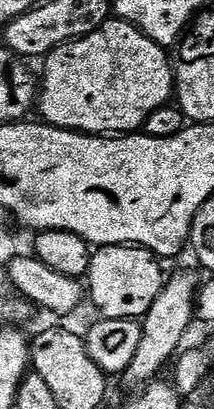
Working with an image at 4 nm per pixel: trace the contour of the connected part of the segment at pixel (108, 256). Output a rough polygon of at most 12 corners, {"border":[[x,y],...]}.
{"border":[[98,248],[87,297],[104,320],[143,319],[167,280],[156,253]]}

